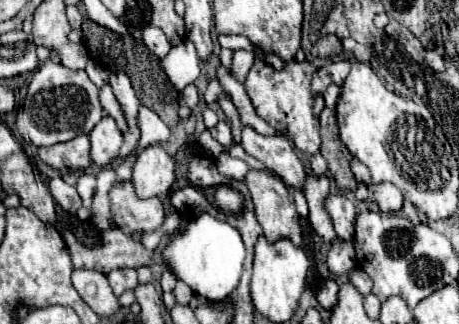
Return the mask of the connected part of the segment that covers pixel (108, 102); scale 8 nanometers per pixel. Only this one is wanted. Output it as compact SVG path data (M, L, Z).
M107 83L105 87L101 87L99 97L101 97L101 105L103 105L105 113L107 113L107 115L111 115L111 117L119 123L119 129L121 129L121 131L125 131L125 129L127 129L127 125L125 125L125 119L123 119L121 107L119 107L119 103L117 103L117 99L115 99L115 95L113 95L113 91L111 91L111 85L109 85L109 83Z

